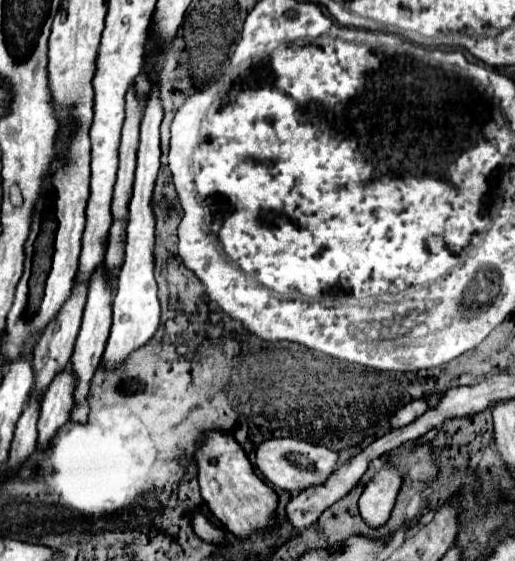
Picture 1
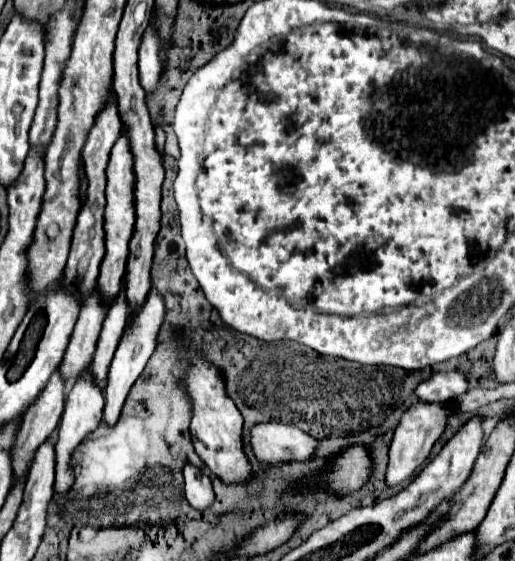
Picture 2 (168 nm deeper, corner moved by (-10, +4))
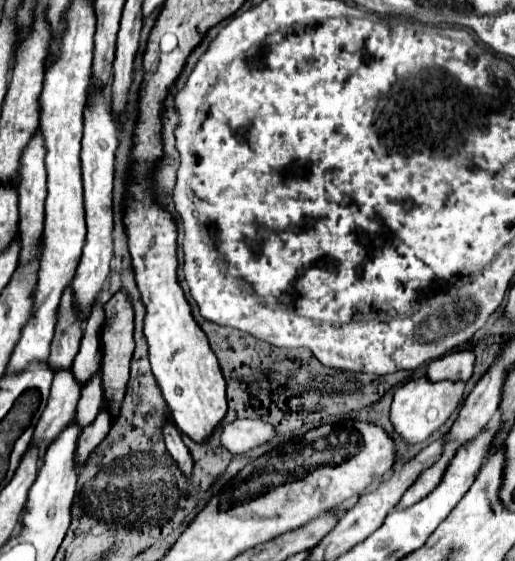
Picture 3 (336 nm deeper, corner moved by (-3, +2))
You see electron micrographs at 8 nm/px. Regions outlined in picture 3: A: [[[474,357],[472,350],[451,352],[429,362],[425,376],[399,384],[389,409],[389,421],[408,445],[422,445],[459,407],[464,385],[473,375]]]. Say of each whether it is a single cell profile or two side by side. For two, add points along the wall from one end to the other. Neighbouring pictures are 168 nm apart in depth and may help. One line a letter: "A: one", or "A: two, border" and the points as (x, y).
A: two, border (424, 378), (432, 382), (452, 380), (465, 383)

